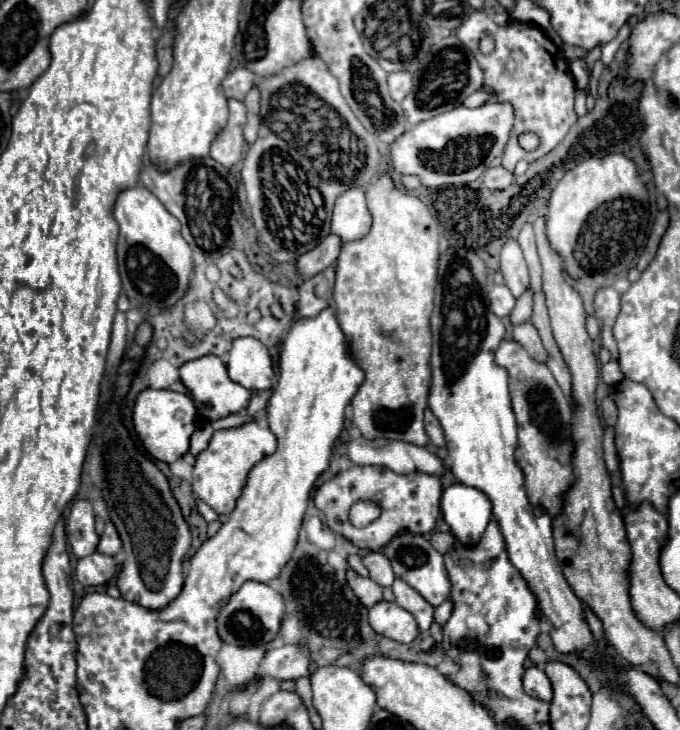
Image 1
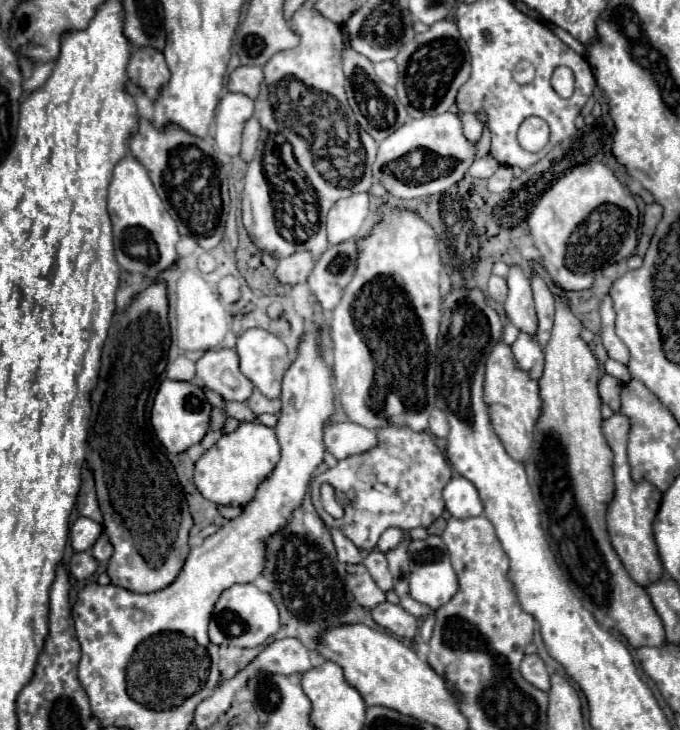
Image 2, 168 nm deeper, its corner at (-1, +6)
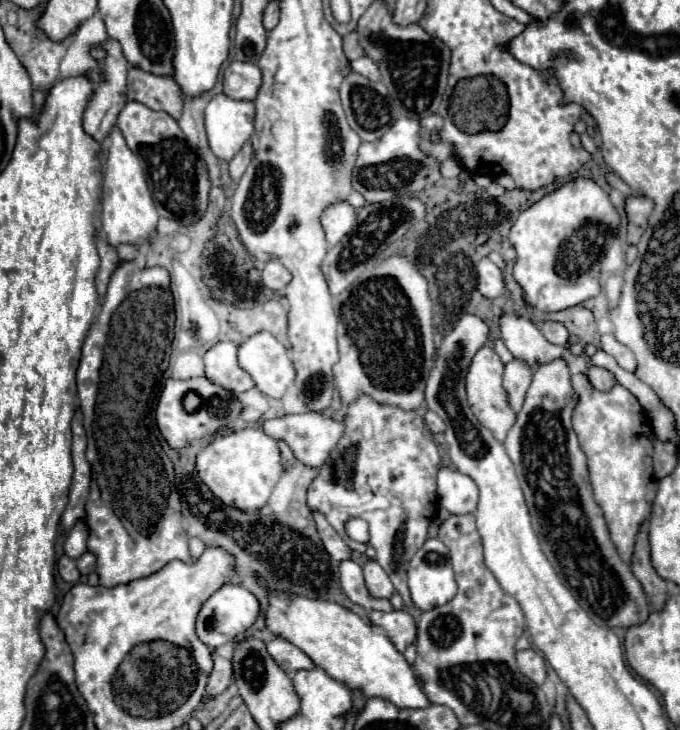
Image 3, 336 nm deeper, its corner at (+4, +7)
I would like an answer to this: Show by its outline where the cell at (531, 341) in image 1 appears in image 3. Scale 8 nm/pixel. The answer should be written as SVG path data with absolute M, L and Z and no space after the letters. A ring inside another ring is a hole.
M514 358L512 362L506 364L506 370L504 370L504 388L508 392L510 406L516 412L522 408L526 390L528 390L530 382L532 382L532 374L534 374L534 370L524 360L520 360L520 358Z

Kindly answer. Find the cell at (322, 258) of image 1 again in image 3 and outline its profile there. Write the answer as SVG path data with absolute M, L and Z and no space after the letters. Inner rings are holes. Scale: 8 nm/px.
M268 262L262 272L262 282L276 292L284 292L284 288L290 284L290 280L292 280L292 274L278 262Z

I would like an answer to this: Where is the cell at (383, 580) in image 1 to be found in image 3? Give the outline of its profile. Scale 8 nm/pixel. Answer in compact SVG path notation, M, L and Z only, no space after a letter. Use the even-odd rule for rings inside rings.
M368 560L364 564L364 578L366 578L366 586L372 596L390 598L394 594L394 586L392 586L388 574L380 568L380 564L376 560Z

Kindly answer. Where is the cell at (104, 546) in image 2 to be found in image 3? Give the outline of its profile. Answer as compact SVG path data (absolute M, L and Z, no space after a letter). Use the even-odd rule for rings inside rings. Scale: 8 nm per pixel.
M84 552L84 554L76 560L76 564L78 564L80 574L82 574L82 576L88 576L88 574L94 572L94 568L96 568L96 556L94 556L92 552Z

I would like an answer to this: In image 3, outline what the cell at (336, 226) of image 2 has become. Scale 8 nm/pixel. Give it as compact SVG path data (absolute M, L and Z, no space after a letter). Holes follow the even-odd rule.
M346 200L326 208L326 212L322 212L322 228L326 232L328 246L338 244L338 240L342 240L354 228L354 220L356 208L350 206Z

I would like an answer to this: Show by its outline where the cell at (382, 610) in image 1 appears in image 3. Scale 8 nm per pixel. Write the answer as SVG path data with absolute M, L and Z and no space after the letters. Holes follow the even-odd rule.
M372 610L370 622L382 628L400 652L404 652L406 646L416 640L416 622L406 610L392 610L392 612Z

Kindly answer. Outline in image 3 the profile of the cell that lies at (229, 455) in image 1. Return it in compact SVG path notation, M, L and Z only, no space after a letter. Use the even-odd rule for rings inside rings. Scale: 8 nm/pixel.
M244 428L212 440L196 456L196 472L200 480L212 490L212 494L226 506L238 506L238 510L244 512L256 512L268 502L270 492L280 480L284 468L276 442L258 428Z

